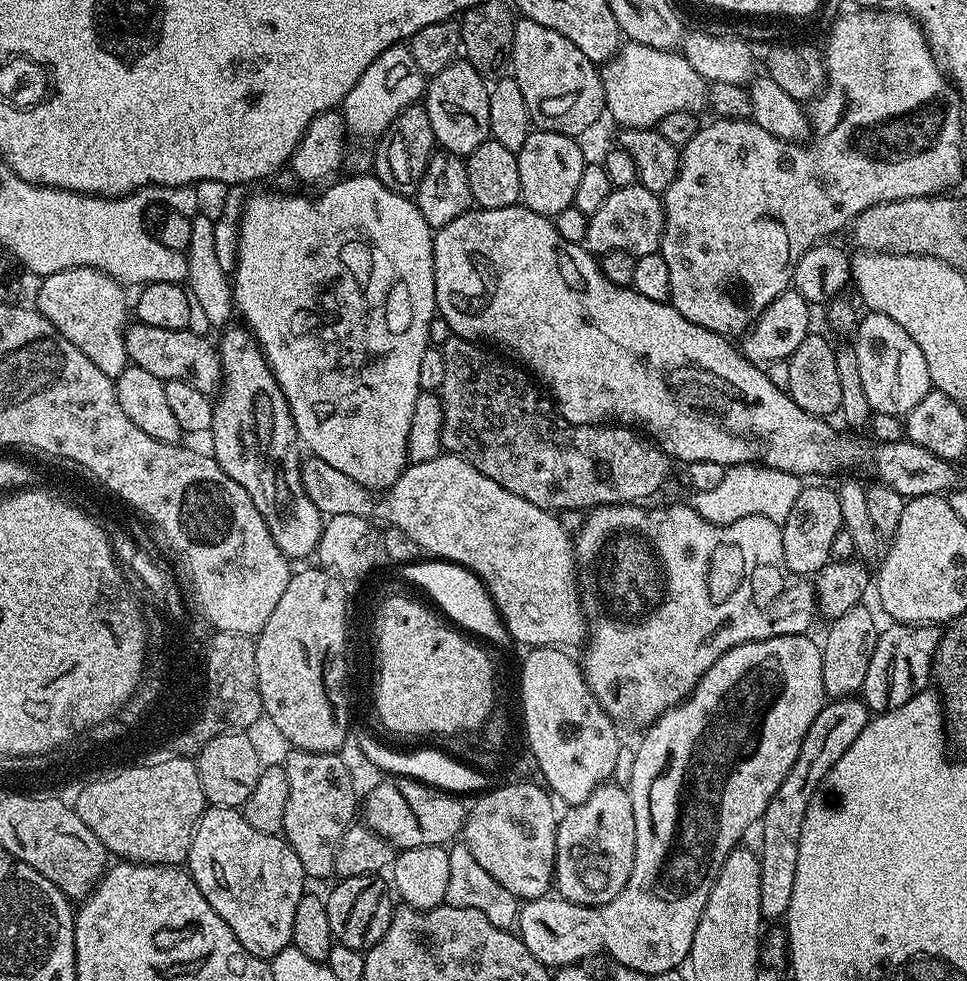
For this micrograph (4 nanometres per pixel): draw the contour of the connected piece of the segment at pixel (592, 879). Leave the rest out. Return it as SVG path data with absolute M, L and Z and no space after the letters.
M570 807L556 826L554 888L572 904L609 904L626 886L634 862L634 810L608 812L608 828L584 828L584 844L576 844L576 812Z

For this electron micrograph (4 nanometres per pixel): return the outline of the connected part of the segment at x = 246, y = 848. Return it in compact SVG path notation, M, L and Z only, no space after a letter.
M205 807L200 821L196 824L196 833L188 851L187 871L191 872L198 890L210 902L210 906L234 930L234 938L250 950L259 960L271 961L284 948L292 943L294 930L294 910L298 910L298 902L306 894L306 877L302 870L302 862L298 862L298 854L280 836L262 834L262 830L254 830L250 822L246 822L243 811L234 808Z

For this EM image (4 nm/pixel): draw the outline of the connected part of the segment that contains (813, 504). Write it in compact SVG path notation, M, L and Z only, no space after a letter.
M801 487L798 502L794 502L794 510L790 510L780 529L784 565L794 574L805 578L819 574L824 565L829 563L830 545L841 532L842 522L842 506L833 489L831 492L828 488Z

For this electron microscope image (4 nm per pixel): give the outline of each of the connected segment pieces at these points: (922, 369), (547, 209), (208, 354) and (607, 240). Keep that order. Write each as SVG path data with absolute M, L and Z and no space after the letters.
M868 312L859 317L854 329L854 347L858 358L858 374L862 374L862 390L866 394L866 402L870 402L873 412L894 414L905 417L926 394L933 391L930 370L926 366L926 358L922 358L922 350L894 318L886 318L886 314Z
M543 130L529 131L526 142L516 153L518 182L523 207L538 214L555 218L562 210L573 207L574 194L578 194L578 181L586 163L584 152L571 136Z
M132 322L124 329L124 341L126 342L128 359L135 367L154 374L154 378L159 380L185 380L194 386L194 390L202 390L212 394L221 387L222 373L217 345L213 341L211 344L210 340L207 335L189 332L187 328L182 330L162 330L162 326L146 326L139 322Z
M637 182L621 188L613 187L606 202L589 215L583 245L593 254L622 250L631 256L645 256L659 252L663 233L664 205L661 197Z

